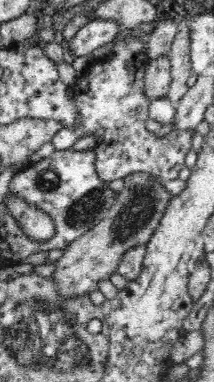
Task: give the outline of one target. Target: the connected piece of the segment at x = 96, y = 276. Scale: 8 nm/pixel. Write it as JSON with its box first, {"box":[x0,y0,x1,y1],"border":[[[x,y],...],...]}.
{"box":[50,171,171,300],"border":[[[141,171],[128,174],[123,180],[124,187],[118,193],[117,198],[115,198],[113,206],[109,207],[109,212],[105,215],[105,218],[98,222],[97,226],[70,242],[67,248],[64,249],[63,254],[54,262],[50,278],[52,278],[52,285],[55,292],[57,292],[57,297],[65,300],[79,299],[91,293],[92,290],[97,290],[97,282],[99,280],[108,279],[111,273],[117,272],[116,268],[122,254],[132,246],[145,245],[157,228],[161,215],[171,198],[171,195],[165,191],[163,182],[153,182],[149,173]]]}

